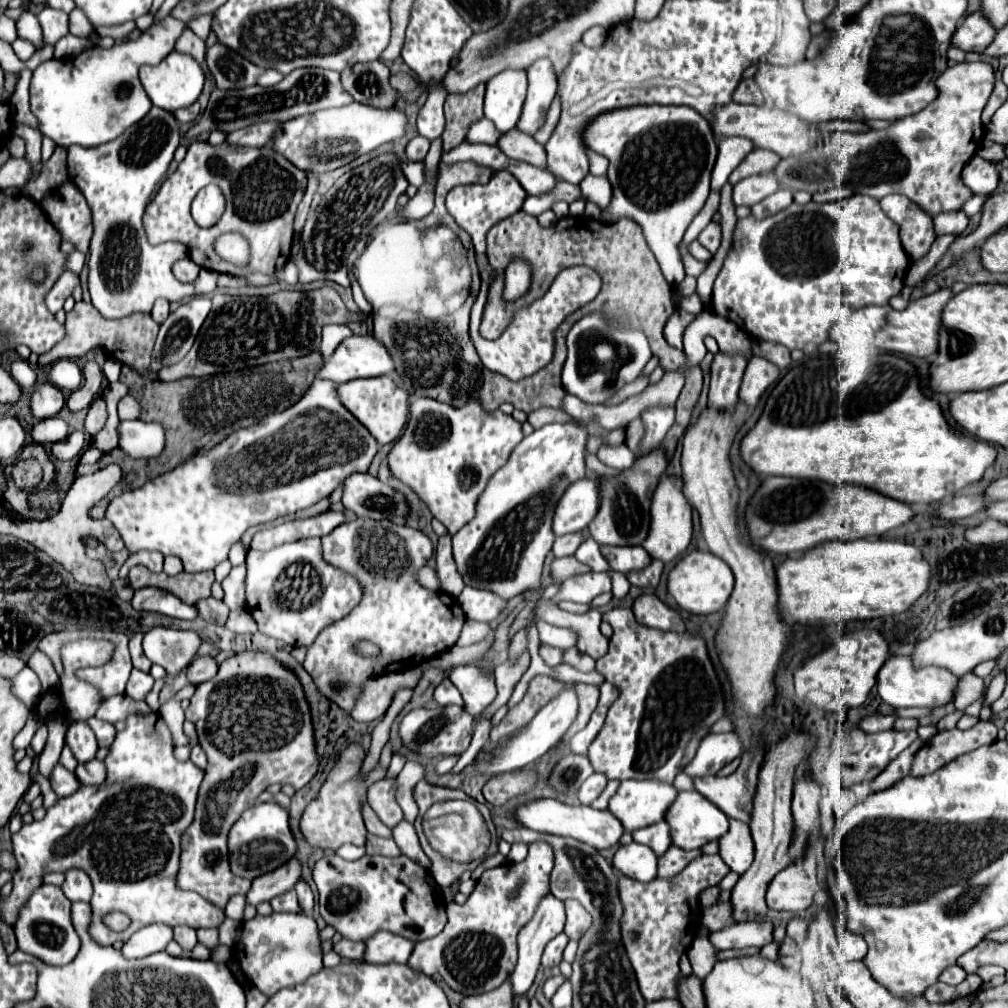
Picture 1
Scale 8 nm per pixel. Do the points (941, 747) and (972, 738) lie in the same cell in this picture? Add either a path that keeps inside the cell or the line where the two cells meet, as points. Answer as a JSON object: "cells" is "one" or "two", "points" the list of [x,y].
{"cells":"one","points":[[956,747]]}

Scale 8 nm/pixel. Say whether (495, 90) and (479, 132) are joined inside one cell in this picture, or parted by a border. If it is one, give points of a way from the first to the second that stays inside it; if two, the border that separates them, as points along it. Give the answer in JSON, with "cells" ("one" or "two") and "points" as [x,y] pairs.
{"cells":"two","points":[[484,117],[488,118],[489,121],[492,121],[493,125],[496,125],[496,128],[501,133]]}

